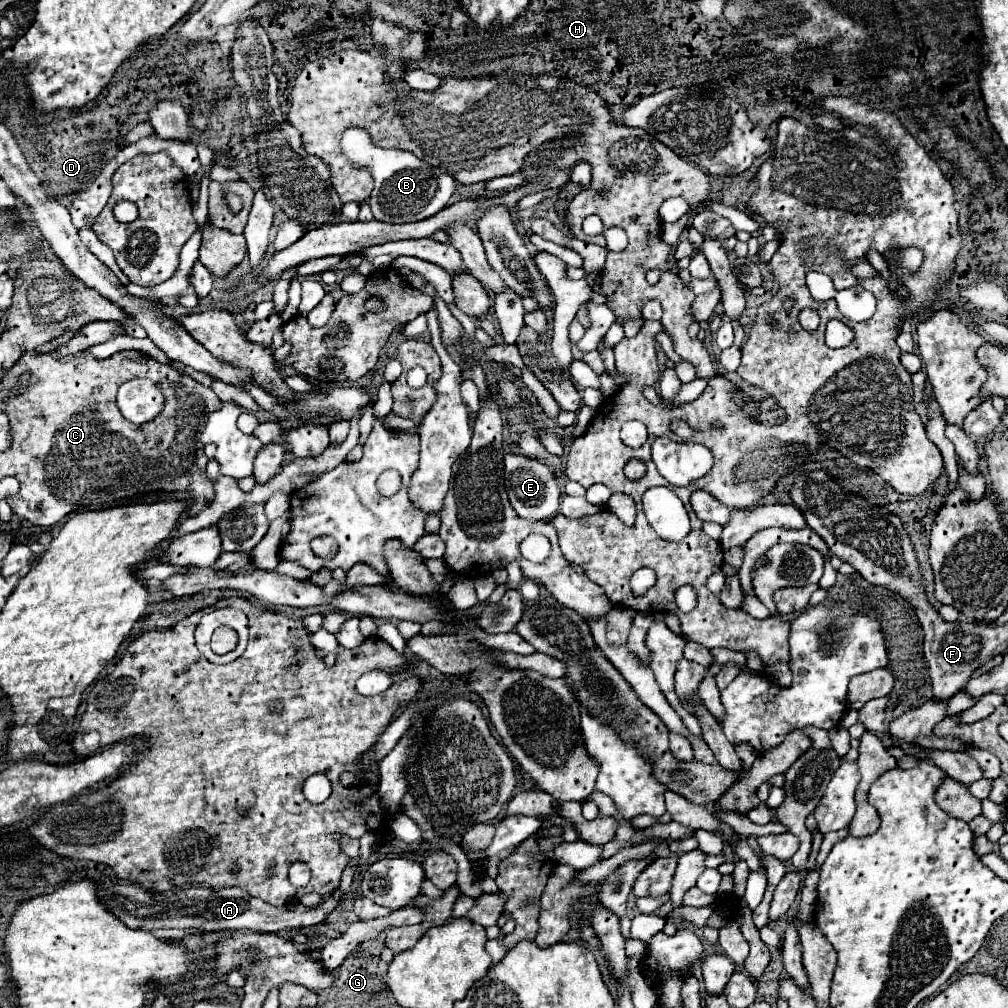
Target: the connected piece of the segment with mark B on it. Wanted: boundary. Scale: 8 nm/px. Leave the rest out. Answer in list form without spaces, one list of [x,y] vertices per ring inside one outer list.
[[[346,129],[346,133],[342,133],[342,151],[352,161],[352,165],[370,169],[376,181],[370,195],[370,207],[384,209],[378,215],[388,219],[390,223],[410,223],[422,219],[418,215],[414,217],[410,209],[424,209],[424,217],[432,217],[444,207],[448,207],[450,197],[456,191],[456,179],[450,173],[440,167],[428,165],[410,151],[376,147],[364,129]]]

